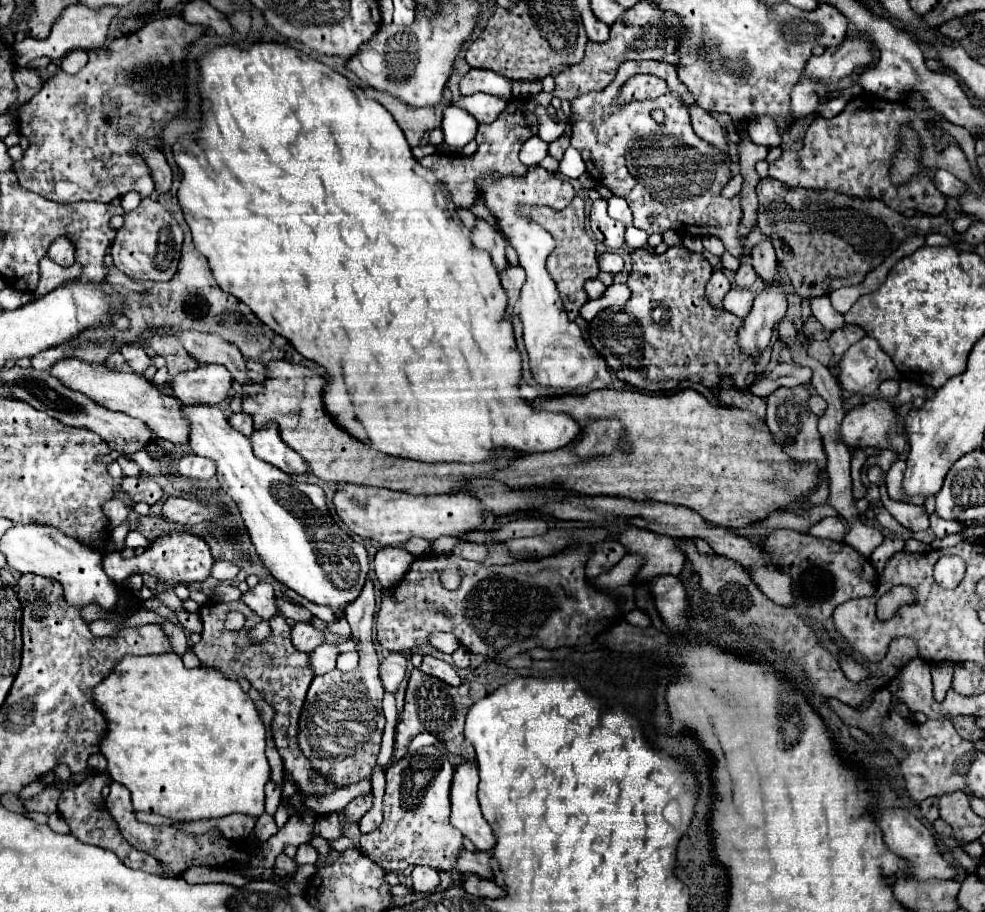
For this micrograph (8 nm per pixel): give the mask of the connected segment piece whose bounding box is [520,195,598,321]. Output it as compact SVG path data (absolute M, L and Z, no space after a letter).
M574 197L570 205L562 211L550 209L550 207L536 207L536 205L522 205L520 211L530 217L534 223L540 223L556 241L554 251L550 253L550 259L546 259L546 267L550 277L554 279L558 293L564 303L564 311L568 313L568 319L574 321L580 307L588 301L588 295L584 291L584 283L598 275L598 263L596 263L596 241L590 239L590 235L584 229L584 201L582 197Z

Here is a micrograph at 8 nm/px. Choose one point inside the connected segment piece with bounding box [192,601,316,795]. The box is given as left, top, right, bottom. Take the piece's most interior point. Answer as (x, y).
(281, 674)

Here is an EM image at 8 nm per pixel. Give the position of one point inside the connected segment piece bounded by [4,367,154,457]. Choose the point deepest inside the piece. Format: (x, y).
(124, 434)

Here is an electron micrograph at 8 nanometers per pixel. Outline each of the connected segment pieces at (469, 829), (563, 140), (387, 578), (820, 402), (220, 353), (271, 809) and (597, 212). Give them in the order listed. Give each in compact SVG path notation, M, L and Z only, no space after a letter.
M472 763L458 765L454 771L450 791L450 803L452 803L450 823L456 829L460 829L462 835L470 839L478 851L490 853L496 845L496 835L480 811L476 787L478 787L478 769Z
M562 135L562 137L558 137L554 143L550 143L550 155L554 157L554 159L562 159L562 155L564 155L564 151L568 149L568 145L570 145L570 137L568 135Z
M382 547L374 557L374 571L382 591L392 591L414 563L414 555L404 547Z
M810 395L810 399L806 401L806 407L808 407L816 417L820 417L820 415L824 415L824 411L826 411L826 401L824 401L820 395Z
M186 331L180 335L182 345L190 355L194 355L200 363L220 363L224 365L236 383L248 385L248 367L236 345L222 339L220 335L206 335L196 331Z
M270 781L266 785L266 813L268 815L274 815L278 811L278 805L280 805L280 791L274 787L274 783Z
M596 199L592 203L592 213L590 213L590 227L596 237L596 241L604 243L608 249L620 249L624 247L624 231L626 227L620 221L614 221L606 213L606 199Z

